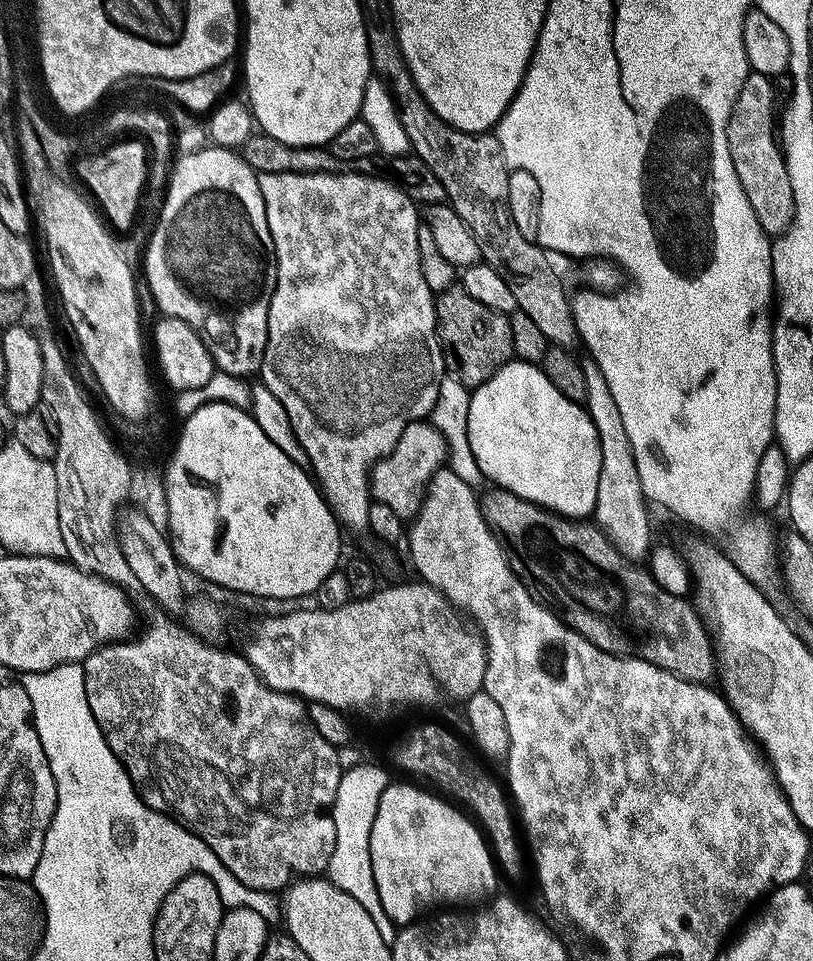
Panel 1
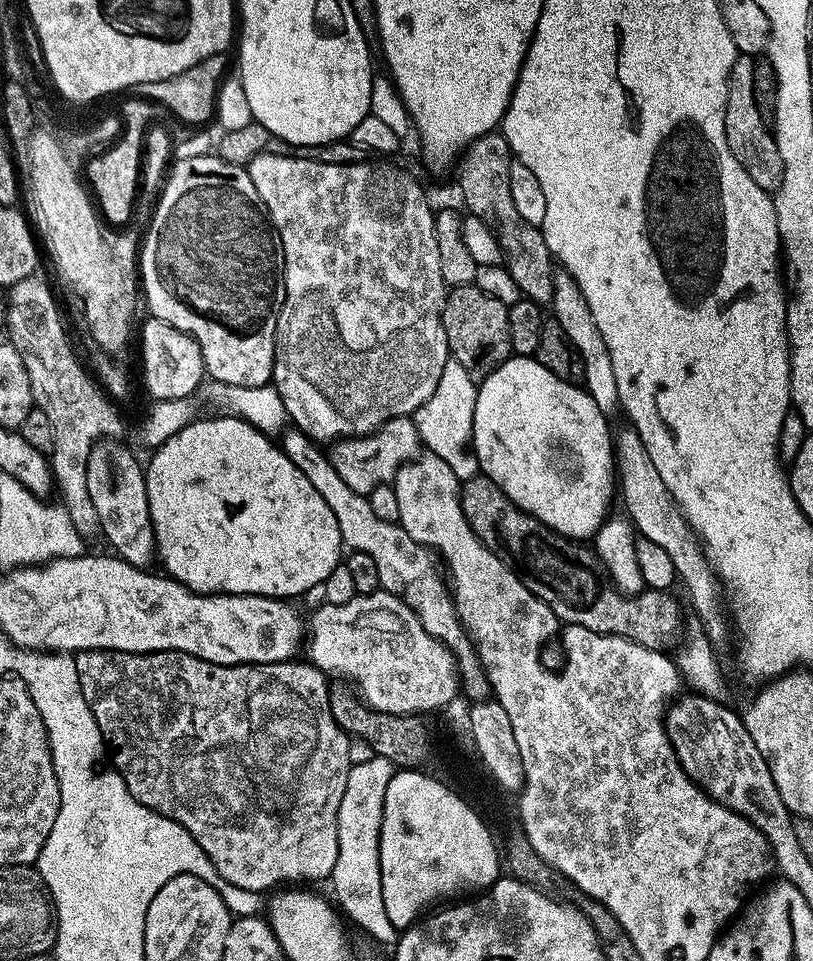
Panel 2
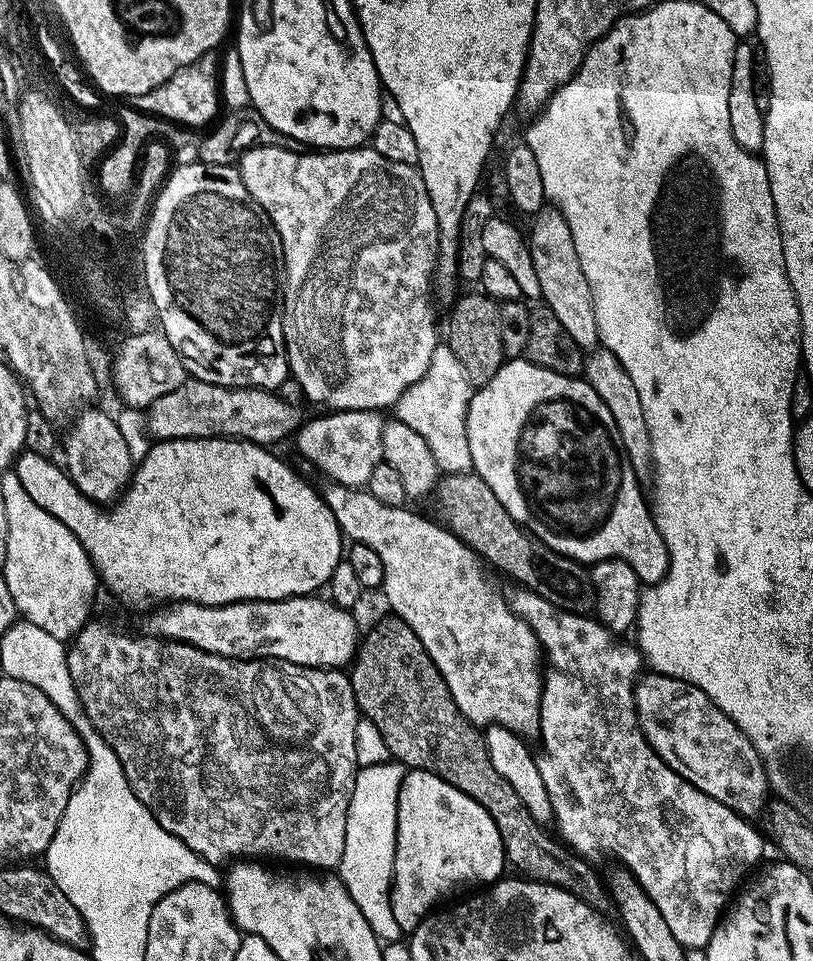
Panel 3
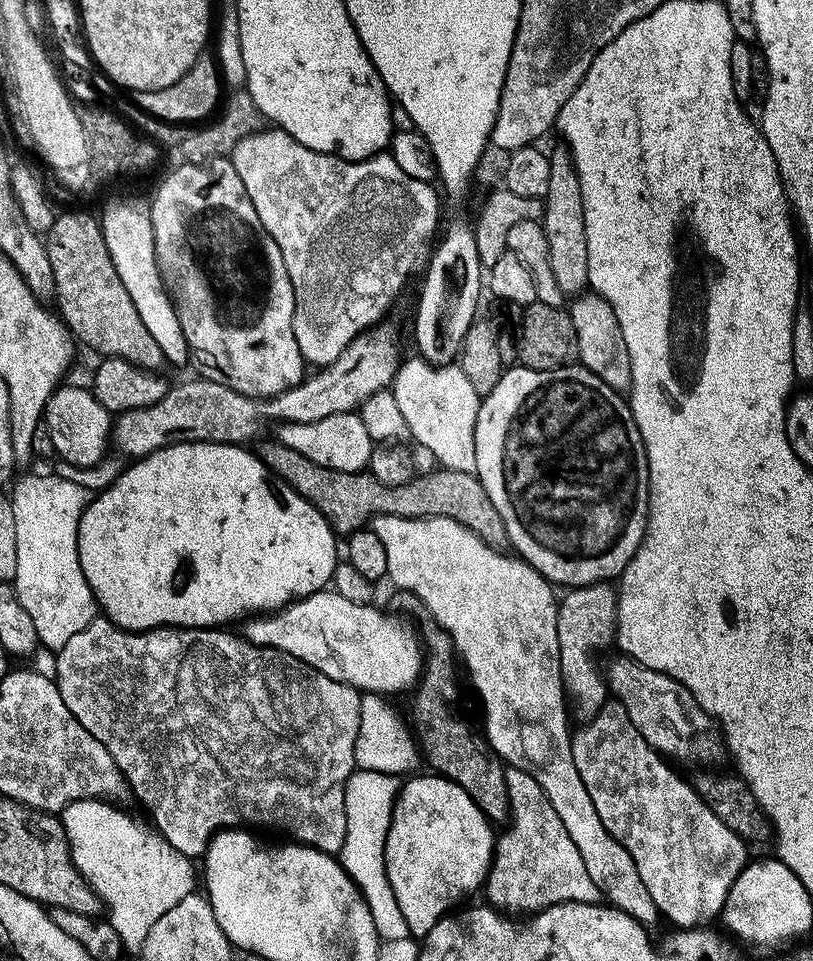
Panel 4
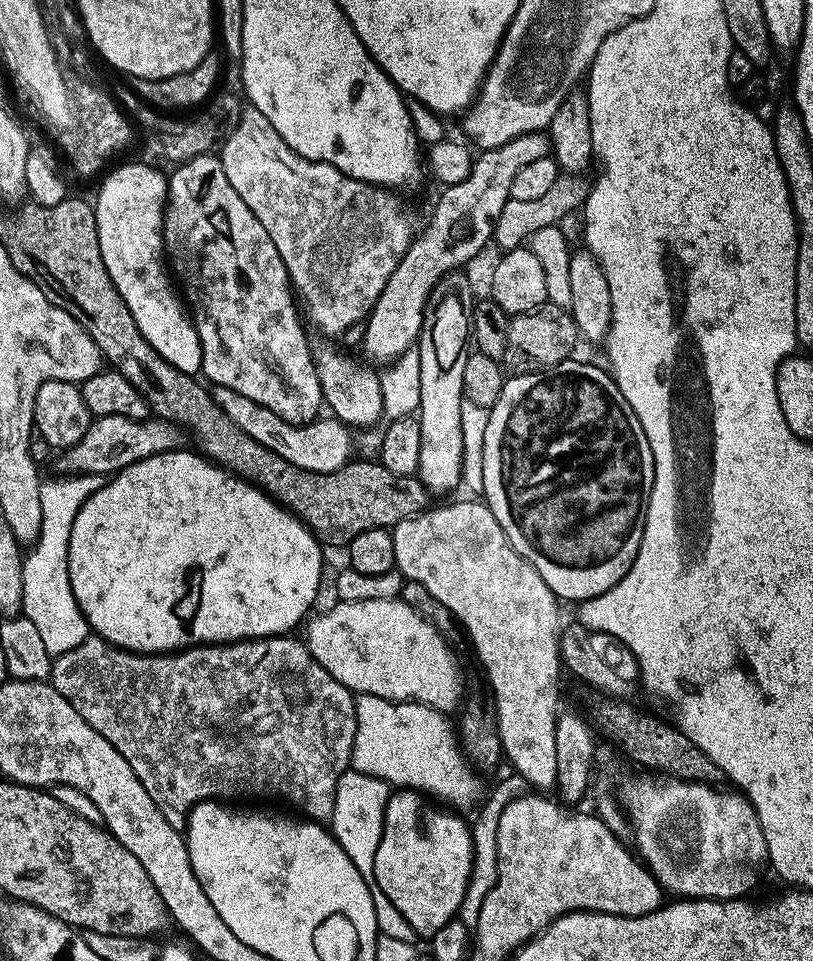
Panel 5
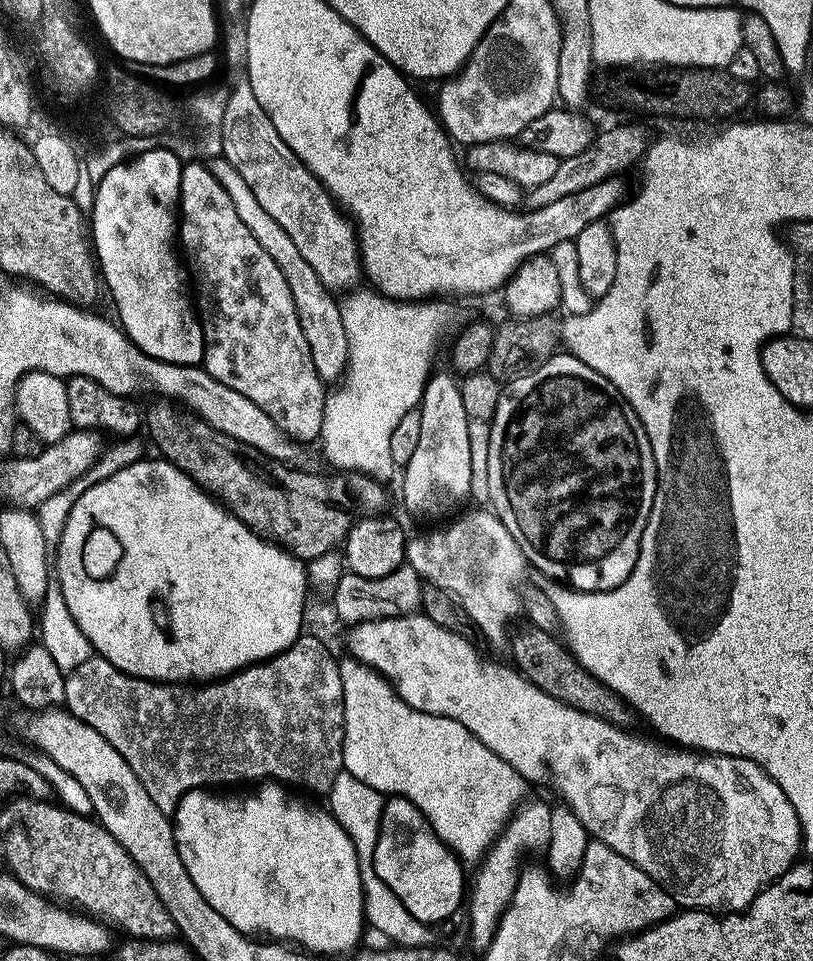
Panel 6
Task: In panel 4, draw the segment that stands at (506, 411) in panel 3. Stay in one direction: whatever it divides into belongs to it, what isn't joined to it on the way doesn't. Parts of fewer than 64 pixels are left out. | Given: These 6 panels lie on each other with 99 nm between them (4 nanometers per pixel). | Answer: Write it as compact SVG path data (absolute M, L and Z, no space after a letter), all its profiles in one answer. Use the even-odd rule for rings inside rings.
M515 366L509 370L501 371L498 386L483 397L476 419L476 452L477 466L475 475L480 477L486 494L490 494L490 502L494 502L494 510L502 514L502 522L506 526L508 544L514 549L517 557L523 558L535 572L540 573L545 580L553 585L566 584L569 589L586 587L588 584L612 582L619 577L625 566L634 558L644 540L644 529L648 527L648 456L644 453L642 434L632 417L632 405L621 393L615 392L602 378L598 378L586 367L565 366L563 368L549 368L547 370L536 368L536 380L530 382L528 368ZM548 382L548 432L504 432L512 412L528 394L528 388L536 388Z

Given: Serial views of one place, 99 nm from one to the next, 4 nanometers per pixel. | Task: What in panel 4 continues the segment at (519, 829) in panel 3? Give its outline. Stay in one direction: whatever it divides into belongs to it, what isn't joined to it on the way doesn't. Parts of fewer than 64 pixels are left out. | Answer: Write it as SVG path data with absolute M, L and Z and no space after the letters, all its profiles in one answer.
M405 588L393 593L392 604L397 608L393 609L414 622L422 641L422 675L411 693L412 716L416 719L414 732L418 737L419 751L423 759L424 756L428 759L432 767L429 769L435 770L445 780L452 780L462 786L462 790L470 794L472 801L483 810L489 821L507 821L510 813L504 777L506 768L500 757L492 751L487 739L477 729L476 733L471 722L464 717L464 708L460 705L460 680L456 677L458 657L450 634L432 617L430 610L426 610L426 602L422 602L418 594Z

